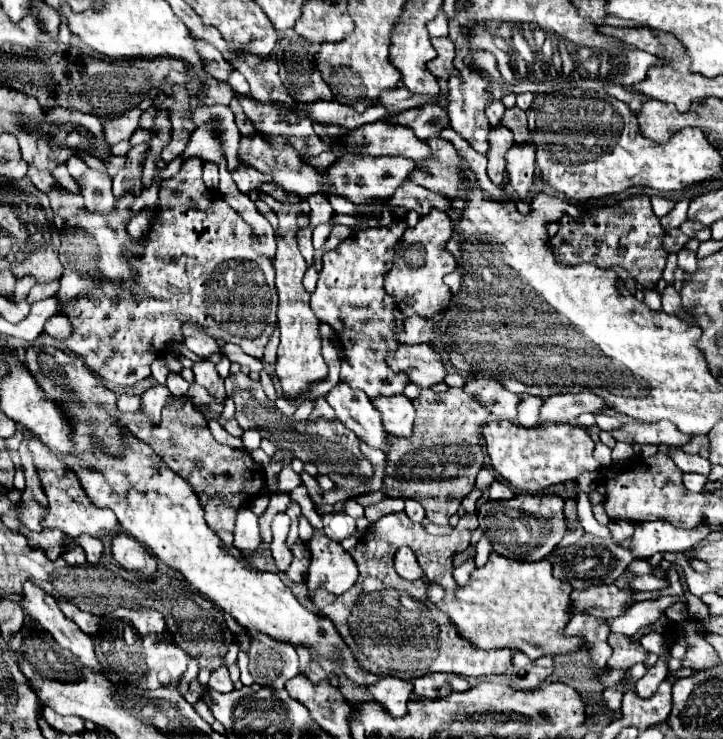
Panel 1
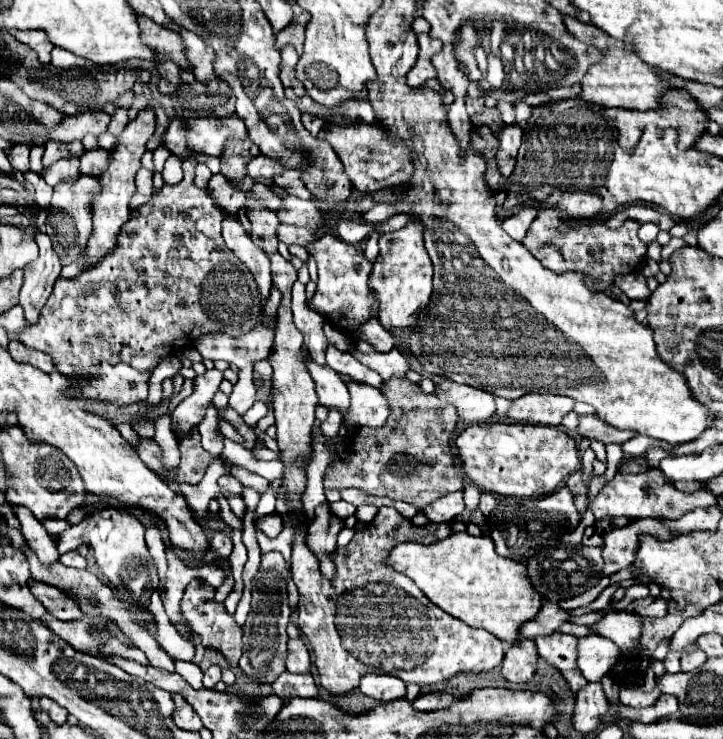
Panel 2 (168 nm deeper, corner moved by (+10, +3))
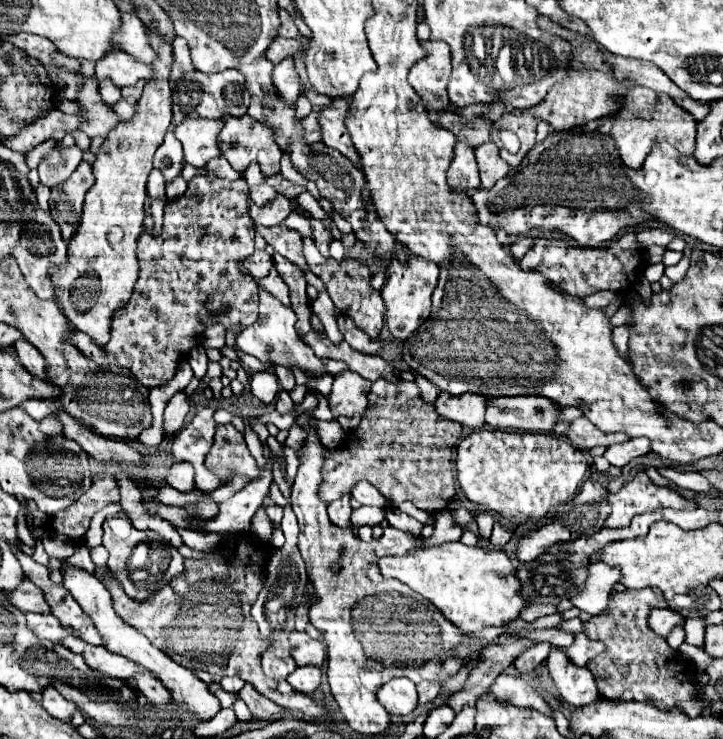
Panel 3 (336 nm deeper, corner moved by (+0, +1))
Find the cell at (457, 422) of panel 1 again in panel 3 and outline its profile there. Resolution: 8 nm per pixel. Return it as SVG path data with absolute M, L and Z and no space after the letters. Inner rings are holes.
M378 379L368 395L370 407L362 415L356 433L346 437L346 447L324 453L322 483L318 495L324 503L340 499L352 487L366 479L390 503L412 501L426 513L440 513L456 495L456 447L462 425L440 419L432 405L420 399L416 383Z

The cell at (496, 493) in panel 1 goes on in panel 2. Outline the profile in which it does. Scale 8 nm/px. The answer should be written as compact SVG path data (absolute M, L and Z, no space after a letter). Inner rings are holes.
M480 493L480 511L482 511L486 517L492 513L494 507L496 507L494 493Z

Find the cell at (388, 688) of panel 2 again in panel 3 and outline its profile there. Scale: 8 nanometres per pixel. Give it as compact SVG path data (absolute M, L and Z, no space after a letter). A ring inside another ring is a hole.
M392 679L378 691L378 701L392 715L408 715L418 705L418 693L410 679Z

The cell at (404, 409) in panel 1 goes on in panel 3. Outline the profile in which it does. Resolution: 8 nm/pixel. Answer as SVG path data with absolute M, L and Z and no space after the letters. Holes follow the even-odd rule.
M342 371L334 377L332 391L328 397L328 407L332 415L338 417L352 417L354 413L364 413L368 409L368 389L370 381L362 379L354 371Z

